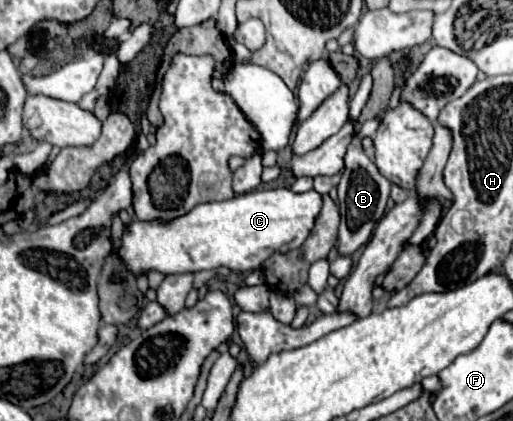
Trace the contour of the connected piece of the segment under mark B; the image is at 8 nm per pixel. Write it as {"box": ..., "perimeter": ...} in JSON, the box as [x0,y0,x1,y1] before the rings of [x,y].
{"box":[336,139,392,257],"perimeter":[[[354,139],[346,153],[346,171],[338,183],[338,207],[340,207],[340,235],[336,251],[340,257],[348,257],[354,251],[358,251],[362,245],[370,241],[370,235],[382,219],[388,199],[390,199],[390,187],[392,183],[378,171],[378,167],[364,155],[360,139]]]}

